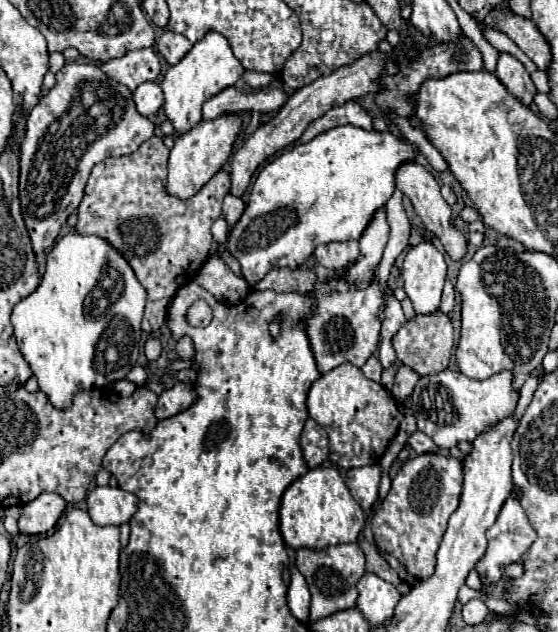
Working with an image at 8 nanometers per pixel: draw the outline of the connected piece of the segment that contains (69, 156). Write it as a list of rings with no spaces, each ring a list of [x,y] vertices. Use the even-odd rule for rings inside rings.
[[[65,63],[55,77],[57,77],[57,85],[45,97],[41,97],[41,101],[29,113],[27,135],[21,145],[21,179],[19,179],[21,195],[19,197],[21,197],[23,219],[25,219],[35,253],[43,253],[51,249],[59,235],[61,225],[67,221],[67,217],[73,211],[77,211],[93,165],[105,157],[133,153],[145,139],[153,135],[153,129],[155,129],[147,117],[137,113],[131,91],[125,85],[117,83],[115,79],[107,77],[99,65]]]

